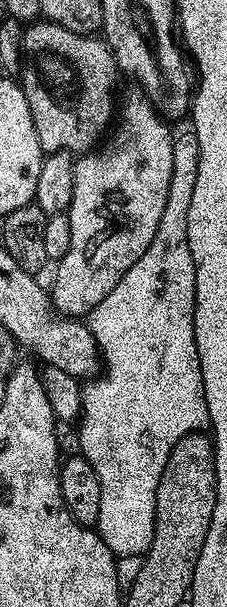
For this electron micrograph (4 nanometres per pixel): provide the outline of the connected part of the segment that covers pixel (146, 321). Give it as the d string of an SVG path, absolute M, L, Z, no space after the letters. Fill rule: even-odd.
M175 146L171 150L171 190L167 190L167 206L163 206L163 218L159 218L151 246L147 246L143 258L119 278L115 290L111 290L87 317L101 352L103 371L81 389L80 455L95 466L95 475L99 478L101 496L95 531L117 558L141 558L149 551L155 534L156 490L168 456L180 439L200 433L209 422L193 329L195 262L187 246L187 206L191 206L191 194L195 191L195 174L199 174L199 150L196 146Z

